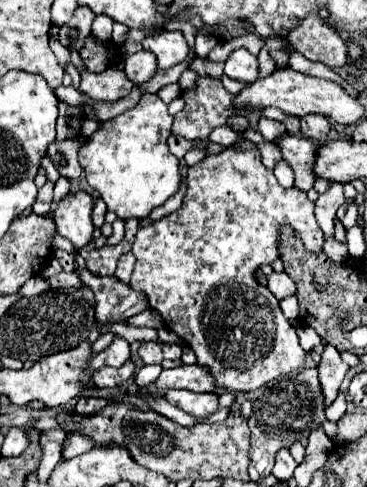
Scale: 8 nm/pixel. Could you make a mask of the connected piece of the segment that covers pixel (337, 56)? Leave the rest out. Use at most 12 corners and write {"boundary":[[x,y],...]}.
{"boundary":[[307,16],[287,42],[331,68],[347,62],[343,40],[319,16]]}

